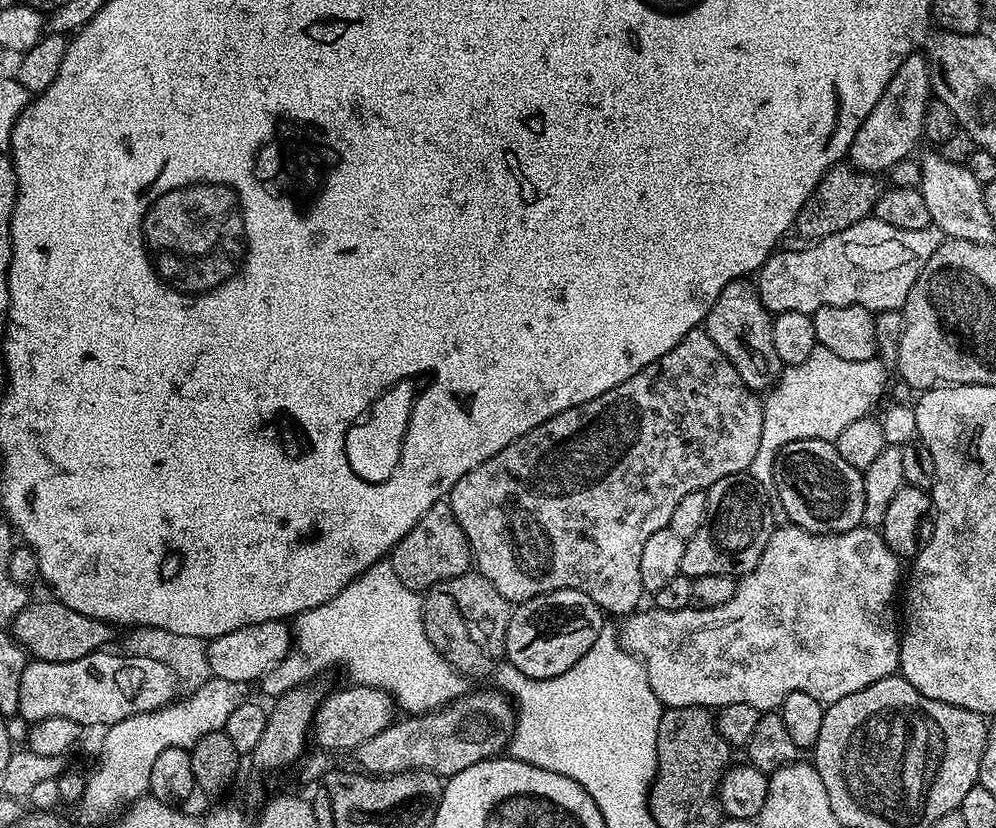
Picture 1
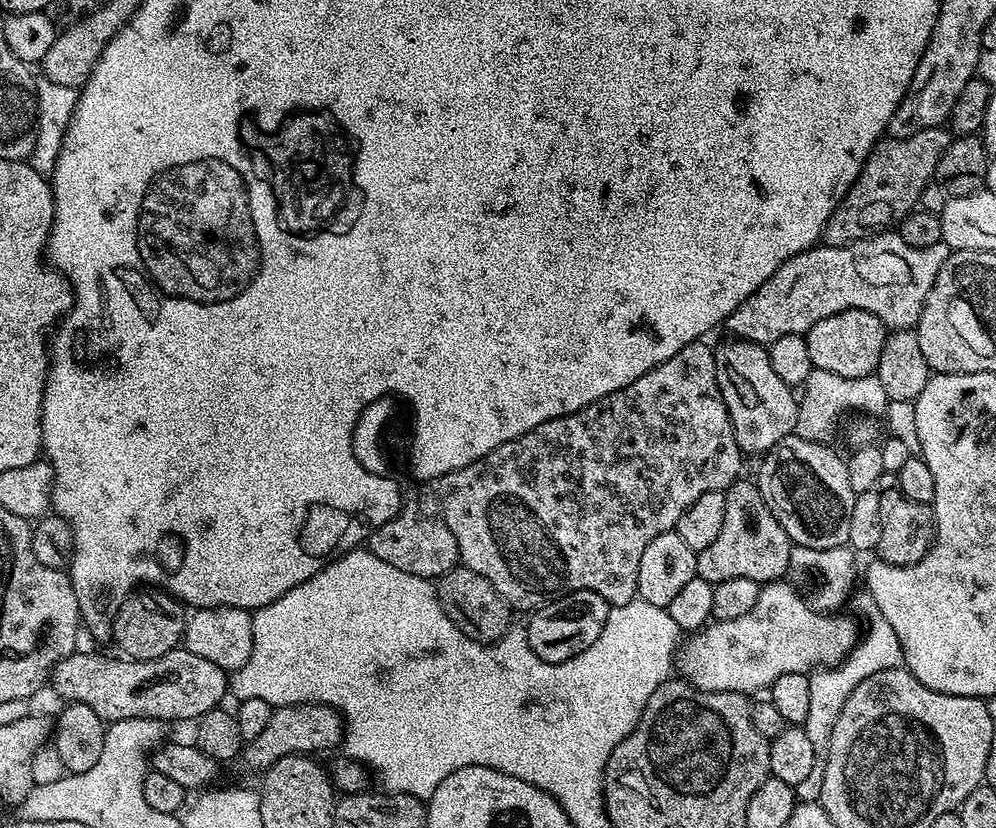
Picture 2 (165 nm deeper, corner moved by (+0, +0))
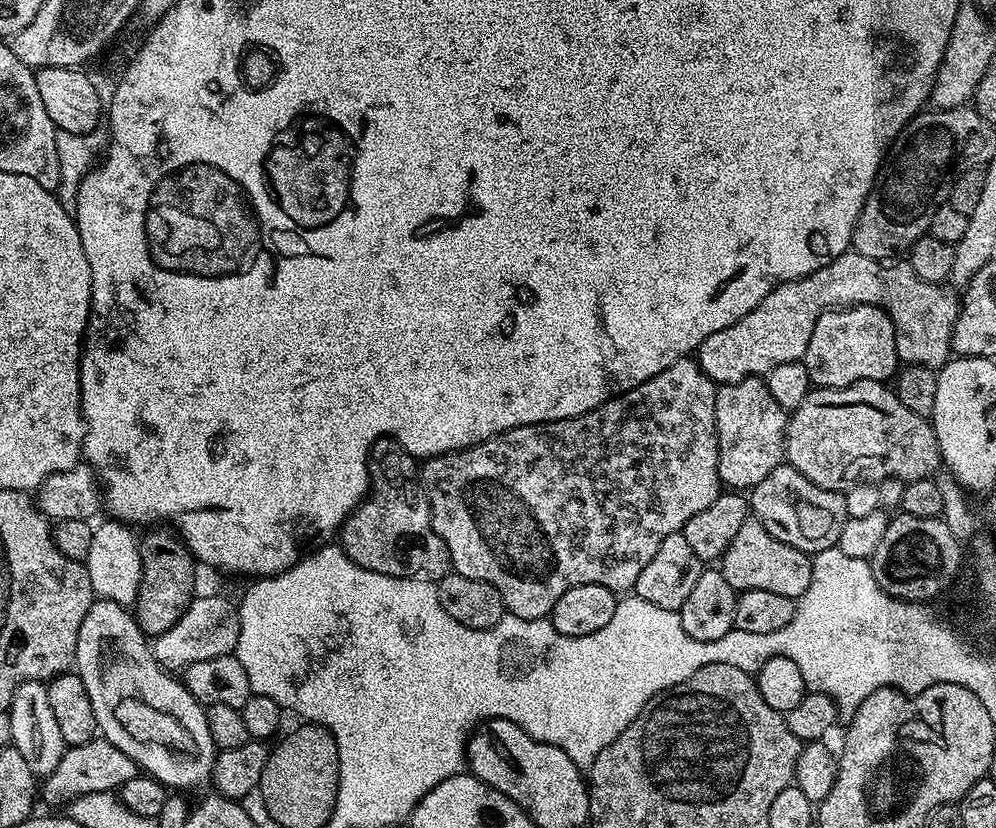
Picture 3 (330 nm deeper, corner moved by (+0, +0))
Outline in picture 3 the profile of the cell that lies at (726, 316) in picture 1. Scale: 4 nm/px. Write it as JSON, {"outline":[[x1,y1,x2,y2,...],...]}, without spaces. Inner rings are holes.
{"outline":[[748,376,742,382,719,385,716,390,714,418,718,434,718,474,725,489,751,490,784,460,784,434,788,431,789,413,778,406,778,402,774,402,767,383,761,377]]}

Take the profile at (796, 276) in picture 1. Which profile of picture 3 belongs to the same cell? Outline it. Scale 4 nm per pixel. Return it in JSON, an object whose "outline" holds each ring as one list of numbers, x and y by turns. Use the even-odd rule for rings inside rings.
{"outline":[[849,250,826,266,814,270,814,274,779,284,773,292,766,294,766,298,762,298,762,302,758,302,758,306,754,306,754,310,750,310,750,314,738,318,738,322,726,326,726,330,710,334,710,338,706,338,699,346,699,366,717,386,742,382,748,376,767,377,768,372,782,362,803,361,806,346,810,346,814,322,818,322,823,312,831,312,834,308,853,308,855,304,878,306,888,315,896,331,897,357,905,365,917,364,939,370,948,363,952,352,952,328,960,312,957,293,947,283,922,282,922,278,914,274,907,262,875,260]]}

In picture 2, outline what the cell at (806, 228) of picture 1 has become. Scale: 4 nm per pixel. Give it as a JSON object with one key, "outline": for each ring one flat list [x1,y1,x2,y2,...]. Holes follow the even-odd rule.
{"outline":[[944,126,918,130,918,134,910,138,881,138,872,147,858,178,840,199,834,214,830,214,824,227,823,243,827,247,837,248,895,229,919,205,922,190,933,183,938,158,946,154,946,146,950,146,953,139,953,133]]}

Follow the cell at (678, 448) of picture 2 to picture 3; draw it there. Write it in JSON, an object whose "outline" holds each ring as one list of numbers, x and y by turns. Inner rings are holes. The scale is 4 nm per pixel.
{"outline":[[685,358,674,362,674,366,666,366,662,374,654,374,654,378,642,382,642,386,614,396,602,406,581,416,545,424,518,426,499,432,497,436,491,436,481,444,463,448,461,452,427,457,421,463,424,464,421,468,419,465,418,483,428,499,434,530,438,538,446,542,451,571,466,578,478,578,482,582,492,584,498,590,505,609,511,615,527,620,545,619,551,613,554,602,558,602,558,598,562,598,562,594,566,594,566,590,574,586,606,586,617,594,635,589,638,574,642,574,642,569,650,563,650,558,654,558,658,546,662,546,662,542,666,542,670,534,683,532,686,522,690,522,694,514,706,510,706,506,710,506,710,502,714,502,714,498,722,494,718,474,718,434,714,418,716,390,717,385,701,370,699,363,695,359]]}

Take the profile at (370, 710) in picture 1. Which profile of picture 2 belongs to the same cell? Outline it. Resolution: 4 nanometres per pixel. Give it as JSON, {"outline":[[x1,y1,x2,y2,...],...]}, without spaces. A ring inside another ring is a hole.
{"outline":[[295,704,285,708,277,708,270,714,270,722,254,738,245,743,242,761,248,768,263,770,268,768,278,758,297,754,320,754,327,748,341,747,344,738,344,721,340,713,325,704]]}

